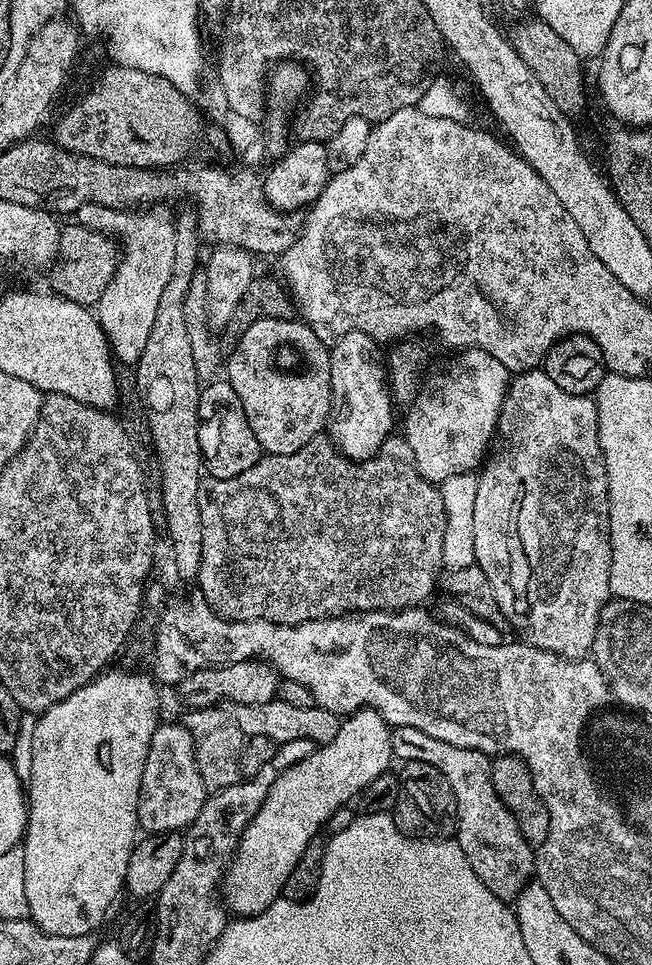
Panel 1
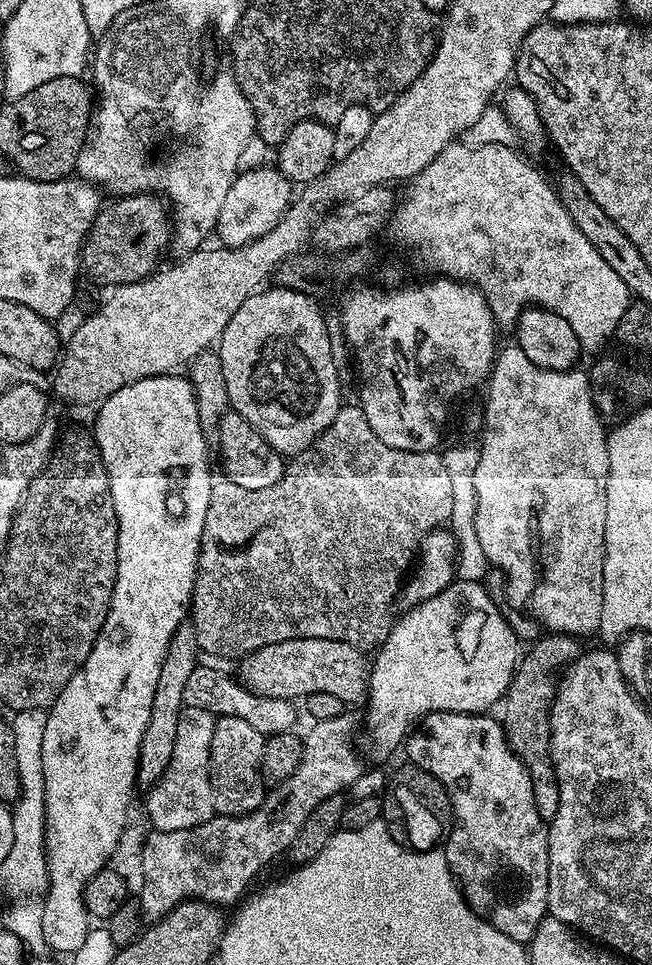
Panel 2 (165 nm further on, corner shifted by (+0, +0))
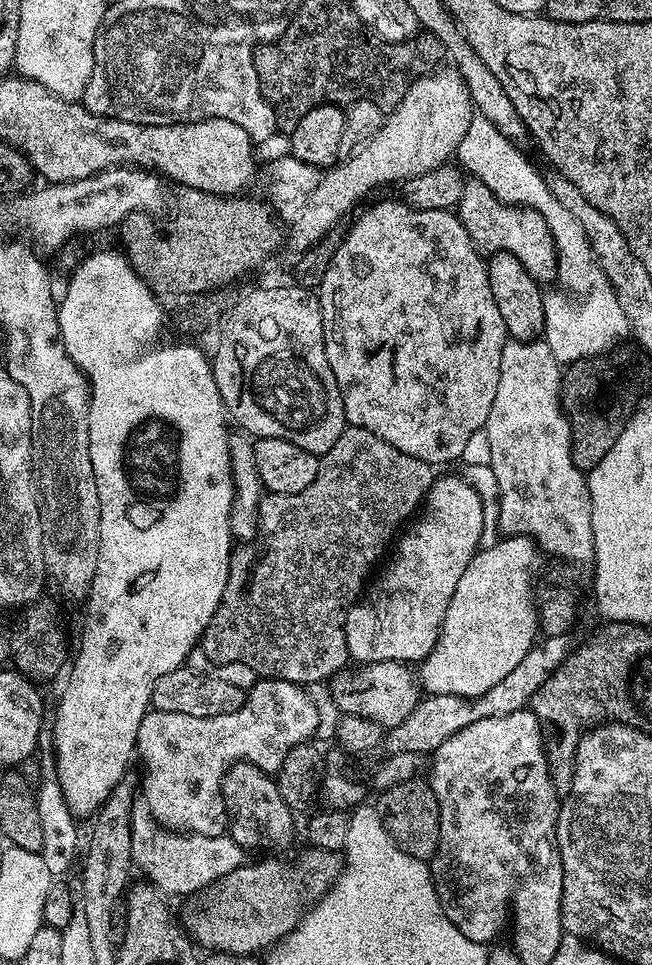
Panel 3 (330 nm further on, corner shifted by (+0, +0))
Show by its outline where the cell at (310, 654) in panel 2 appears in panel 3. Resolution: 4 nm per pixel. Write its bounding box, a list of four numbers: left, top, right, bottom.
[330,660,422,730]

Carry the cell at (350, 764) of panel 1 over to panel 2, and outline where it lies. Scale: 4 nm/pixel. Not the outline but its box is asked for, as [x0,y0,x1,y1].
[366,527,522,760]

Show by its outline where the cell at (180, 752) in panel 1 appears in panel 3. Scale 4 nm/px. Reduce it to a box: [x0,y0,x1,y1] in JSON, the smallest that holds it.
[135,678,320,836]

